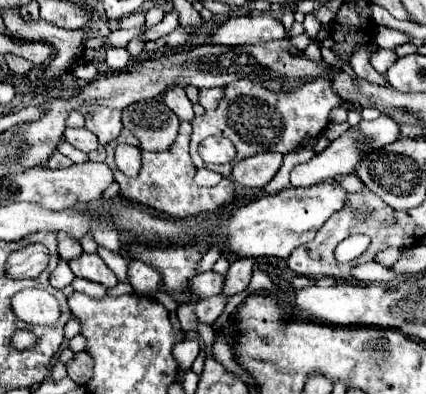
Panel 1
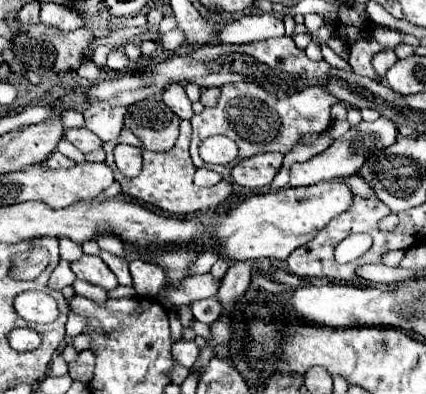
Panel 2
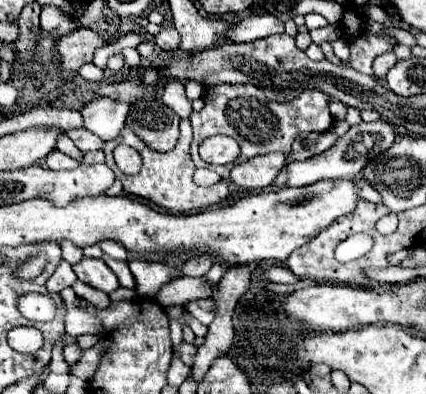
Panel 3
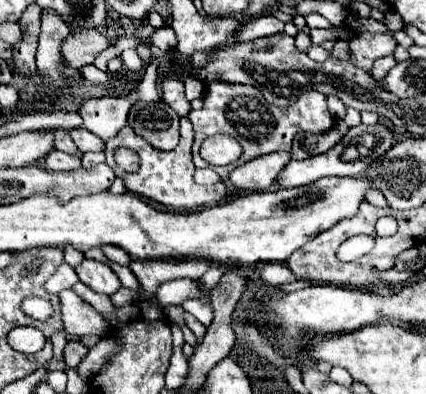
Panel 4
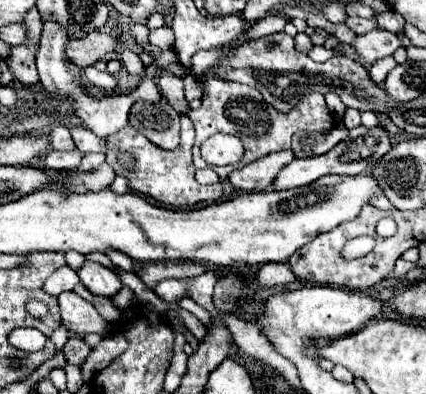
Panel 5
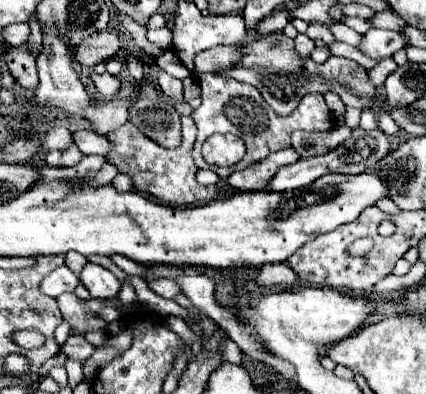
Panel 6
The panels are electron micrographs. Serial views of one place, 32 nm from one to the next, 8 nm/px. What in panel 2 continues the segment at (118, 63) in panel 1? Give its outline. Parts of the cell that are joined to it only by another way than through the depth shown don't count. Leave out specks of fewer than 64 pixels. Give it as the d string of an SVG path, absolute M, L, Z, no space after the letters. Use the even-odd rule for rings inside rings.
M112 50L112 52L108 54L108 68L110 68L110 70L120 72L120 70L124 70L126 66L128 66L128 56L126 56L124 50Z

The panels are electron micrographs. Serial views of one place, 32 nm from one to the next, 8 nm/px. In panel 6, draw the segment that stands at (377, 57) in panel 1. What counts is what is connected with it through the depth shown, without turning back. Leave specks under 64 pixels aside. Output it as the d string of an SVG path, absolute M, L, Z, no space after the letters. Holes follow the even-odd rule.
M382 58L370 72L368 72L368 76L370 76L370 80L372 80L372 84L376 84L376 86L382 86L384 84L384 80L388 78L388 74L392 72L396 68L396 62L392 60L392 58Z

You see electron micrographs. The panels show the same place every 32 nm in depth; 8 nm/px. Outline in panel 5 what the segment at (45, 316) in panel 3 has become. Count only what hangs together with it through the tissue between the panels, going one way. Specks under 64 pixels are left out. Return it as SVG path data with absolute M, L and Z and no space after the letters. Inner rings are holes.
M31 300L26 304L27 311L36 318L42 318L47 314L48 306L39 300Z

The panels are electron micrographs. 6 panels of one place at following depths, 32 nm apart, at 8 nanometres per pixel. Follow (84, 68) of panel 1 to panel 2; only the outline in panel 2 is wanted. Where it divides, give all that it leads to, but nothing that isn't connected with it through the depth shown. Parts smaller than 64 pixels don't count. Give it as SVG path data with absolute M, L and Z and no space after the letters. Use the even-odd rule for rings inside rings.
M88 60L88 62L80 64L80 68L76 70L76 74L82 76L82 78L86 78L86 80L90 80L90 82L96 82L96 80L100 80L102 70L92 60Z

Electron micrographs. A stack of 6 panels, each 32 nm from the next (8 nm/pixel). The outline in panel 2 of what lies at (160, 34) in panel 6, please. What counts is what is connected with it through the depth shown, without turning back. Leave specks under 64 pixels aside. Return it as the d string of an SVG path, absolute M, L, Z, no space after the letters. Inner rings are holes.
M174 28L172 32L164 34L164 36L160 38L160 42L162 42L162 46L164 46L166 50L178 50L178 48L182 46L182 42L184 42L184 32L180 32L180 28Z

